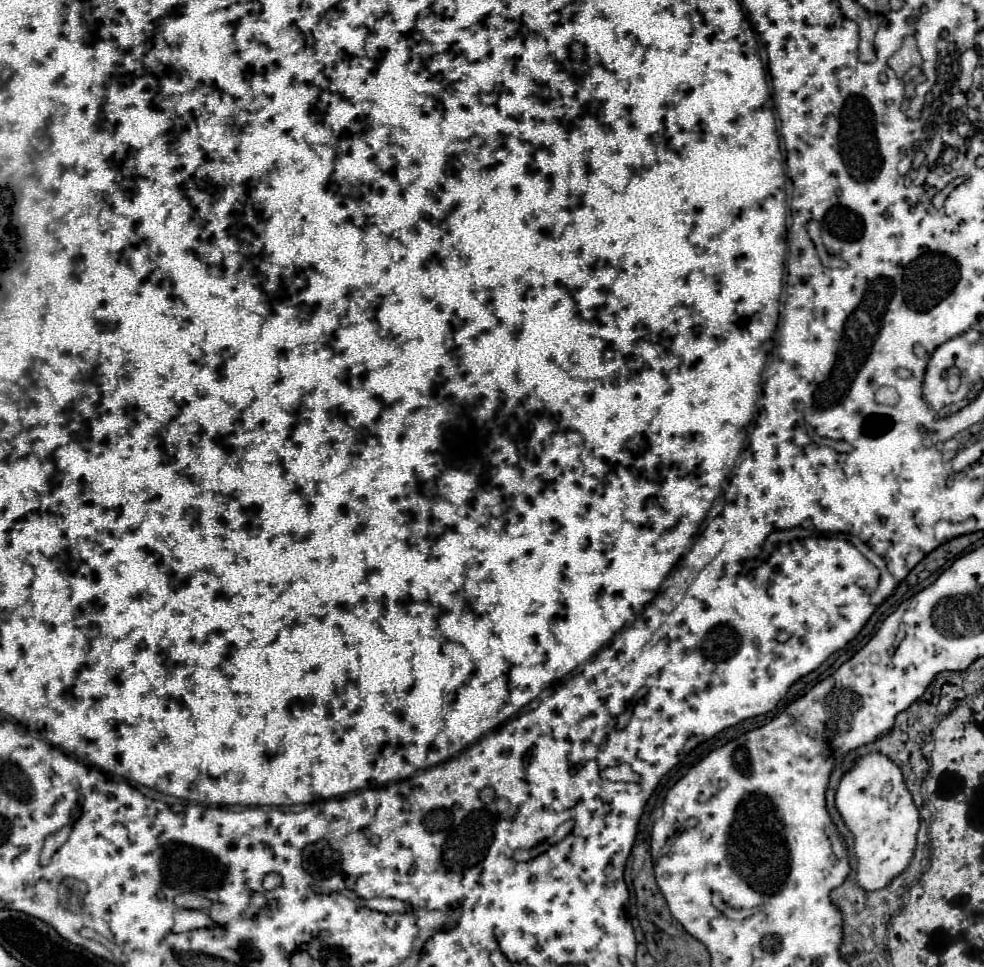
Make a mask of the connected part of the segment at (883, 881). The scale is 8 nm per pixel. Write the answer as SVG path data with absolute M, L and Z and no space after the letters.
M867 753L841 777L835 807L855 837L857 885L863 891L879 891L901 875L913 859L919 831L919 809L905 785L901 767L883 753Z

